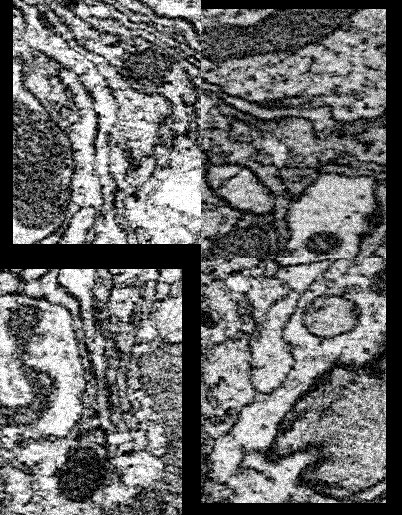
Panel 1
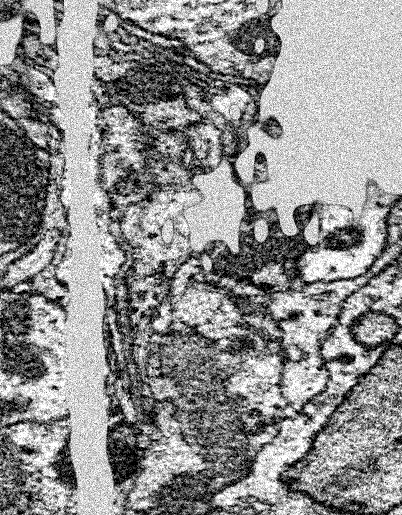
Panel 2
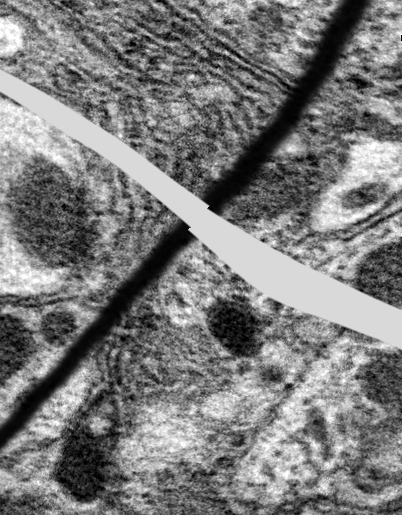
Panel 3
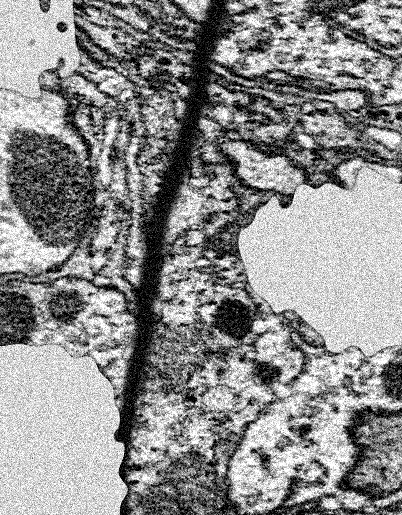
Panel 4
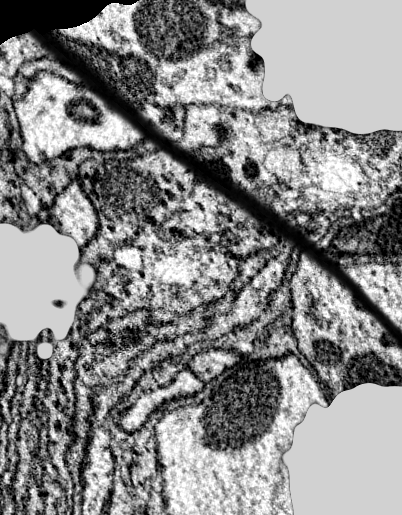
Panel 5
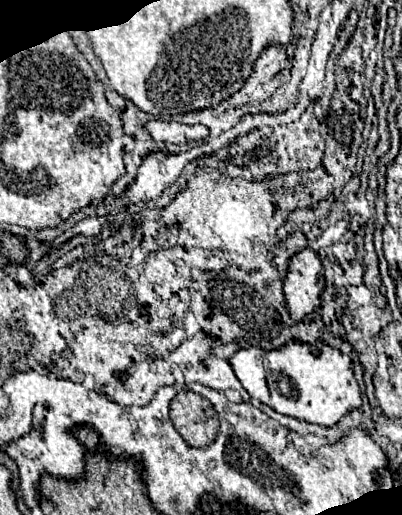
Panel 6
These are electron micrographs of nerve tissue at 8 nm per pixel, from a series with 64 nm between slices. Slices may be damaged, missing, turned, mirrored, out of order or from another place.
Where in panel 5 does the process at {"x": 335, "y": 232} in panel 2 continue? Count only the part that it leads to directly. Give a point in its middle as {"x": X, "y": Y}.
{"x": 54, "y": 120}

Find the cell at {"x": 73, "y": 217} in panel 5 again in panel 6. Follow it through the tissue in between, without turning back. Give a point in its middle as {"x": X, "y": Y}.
{"x": 303, "y": 285}

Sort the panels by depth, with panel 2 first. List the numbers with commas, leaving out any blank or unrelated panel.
2, 1, 6, 4, 3, 5

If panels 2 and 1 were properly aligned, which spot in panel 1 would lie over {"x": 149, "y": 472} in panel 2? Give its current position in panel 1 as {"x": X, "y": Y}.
{"x": 113, "y": 483}

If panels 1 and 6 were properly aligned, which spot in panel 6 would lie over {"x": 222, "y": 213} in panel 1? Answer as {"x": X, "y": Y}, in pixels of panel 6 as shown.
{"x": 265, "y": 271}

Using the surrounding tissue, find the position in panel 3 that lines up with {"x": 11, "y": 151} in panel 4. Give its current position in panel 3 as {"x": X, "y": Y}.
{"x": 0, "y": 171}

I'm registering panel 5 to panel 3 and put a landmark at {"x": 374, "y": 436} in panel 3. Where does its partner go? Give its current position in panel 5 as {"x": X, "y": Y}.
{"x": 237, "y": 10}

